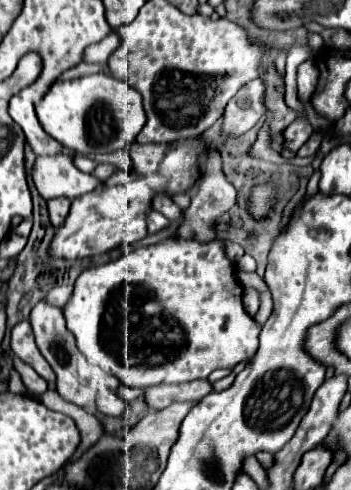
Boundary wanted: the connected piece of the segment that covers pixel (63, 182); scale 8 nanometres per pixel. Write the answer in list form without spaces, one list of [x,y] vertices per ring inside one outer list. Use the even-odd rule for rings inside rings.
[[[63,152],[53,156],[37,156],[33,164],[33,182],[45,200],[57,196],[75,200],[103,184],[97,176],[81,172],[73,164],[73,156]]]

